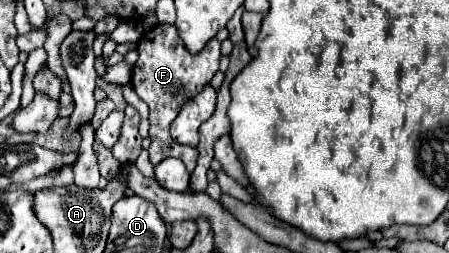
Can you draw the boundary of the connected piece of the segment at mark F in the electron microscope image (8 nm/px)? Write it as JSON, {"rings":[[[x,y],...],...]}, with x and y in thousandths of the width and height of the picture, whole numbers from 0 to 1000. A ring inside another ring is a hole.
{"rings":[[[345,99],[332,115],[310,178],[310,233],[296,265],[296,304],[292,304],[292,344],[310,375],[314,399],[332,415],[332,549],[336,581],[332,597],[332,636],[341,652],[359,644],[372,621],[399,621],[416,676],[430,684],[434,644],[439,644],[441,593],[419,573],[403,573],[388,557],[376,534],[376,502],[385,470],[399,455],[403,423],[439,383],[448,352],[474,312],[474,296],[488,281],[488,241],[492,241],[492,170],[483,154],[470,154],[465,178],[439,209],[439,225],[425,225],[425,209],[408,186],[408,170],[394,146],[390,99]]]}

